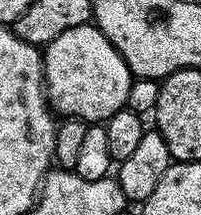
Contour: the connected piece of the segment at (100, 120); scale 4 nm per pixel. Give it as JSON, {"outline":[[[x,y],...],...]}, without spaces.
{"outline":[[[88,24],[69,28],[57,36],[57,40],[47,43],[43,55],[43,84],[47,87],[47,100],[52,111],[63,118],[82,118],[88,124],[103,124],[117,111],[127,105],[129,88],[133,75],[117,48],[101,33],[98,26]]]}

